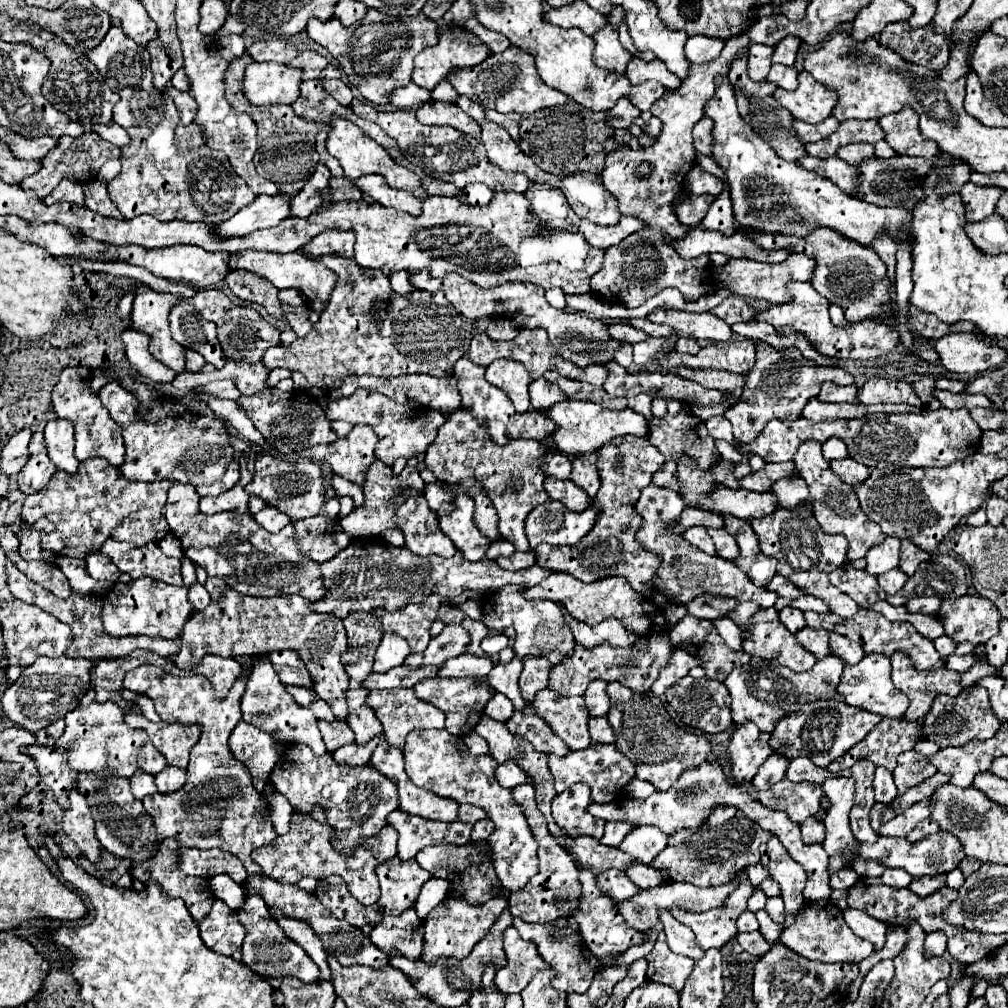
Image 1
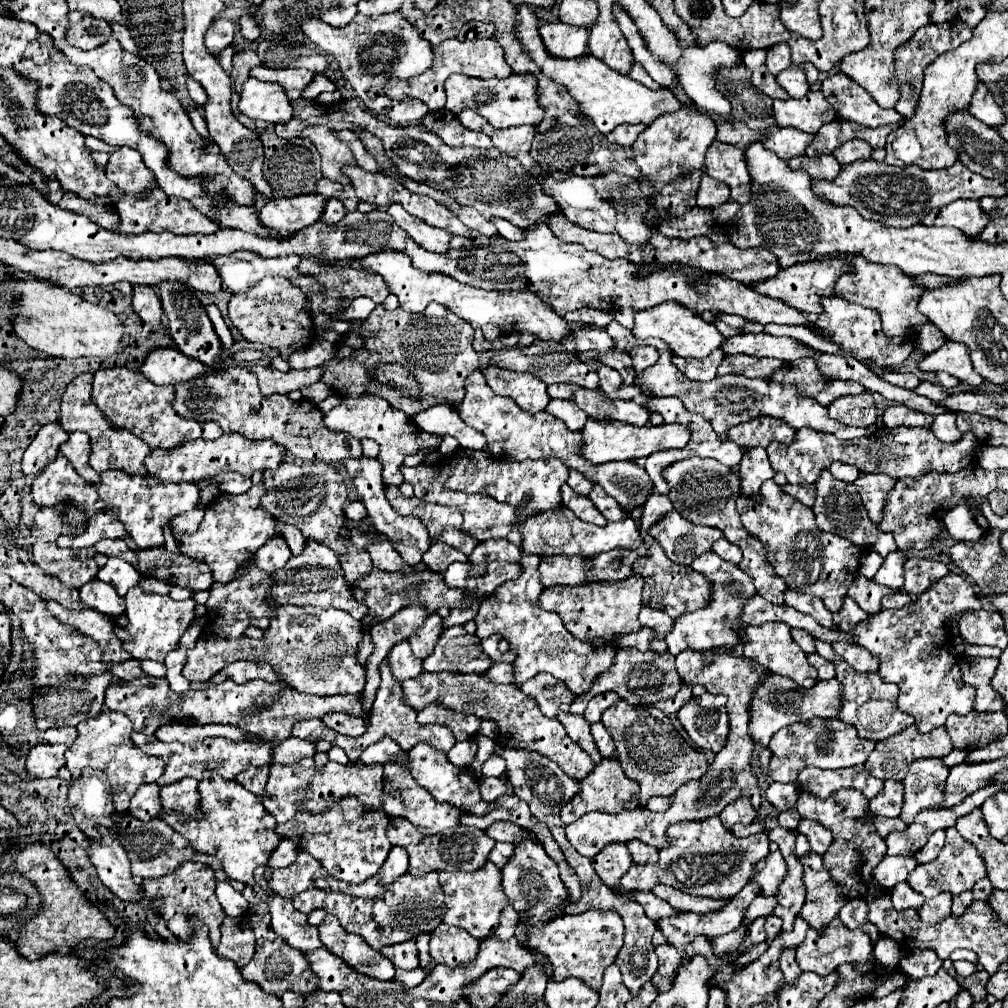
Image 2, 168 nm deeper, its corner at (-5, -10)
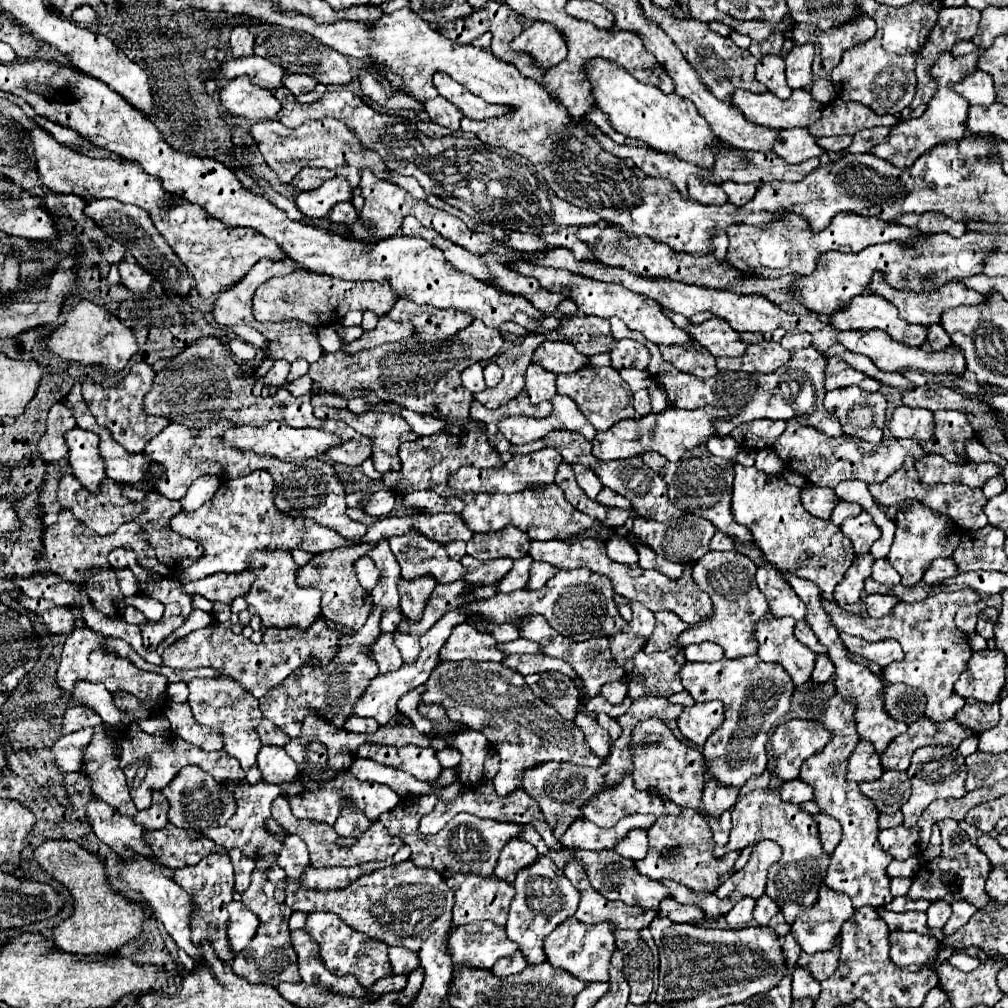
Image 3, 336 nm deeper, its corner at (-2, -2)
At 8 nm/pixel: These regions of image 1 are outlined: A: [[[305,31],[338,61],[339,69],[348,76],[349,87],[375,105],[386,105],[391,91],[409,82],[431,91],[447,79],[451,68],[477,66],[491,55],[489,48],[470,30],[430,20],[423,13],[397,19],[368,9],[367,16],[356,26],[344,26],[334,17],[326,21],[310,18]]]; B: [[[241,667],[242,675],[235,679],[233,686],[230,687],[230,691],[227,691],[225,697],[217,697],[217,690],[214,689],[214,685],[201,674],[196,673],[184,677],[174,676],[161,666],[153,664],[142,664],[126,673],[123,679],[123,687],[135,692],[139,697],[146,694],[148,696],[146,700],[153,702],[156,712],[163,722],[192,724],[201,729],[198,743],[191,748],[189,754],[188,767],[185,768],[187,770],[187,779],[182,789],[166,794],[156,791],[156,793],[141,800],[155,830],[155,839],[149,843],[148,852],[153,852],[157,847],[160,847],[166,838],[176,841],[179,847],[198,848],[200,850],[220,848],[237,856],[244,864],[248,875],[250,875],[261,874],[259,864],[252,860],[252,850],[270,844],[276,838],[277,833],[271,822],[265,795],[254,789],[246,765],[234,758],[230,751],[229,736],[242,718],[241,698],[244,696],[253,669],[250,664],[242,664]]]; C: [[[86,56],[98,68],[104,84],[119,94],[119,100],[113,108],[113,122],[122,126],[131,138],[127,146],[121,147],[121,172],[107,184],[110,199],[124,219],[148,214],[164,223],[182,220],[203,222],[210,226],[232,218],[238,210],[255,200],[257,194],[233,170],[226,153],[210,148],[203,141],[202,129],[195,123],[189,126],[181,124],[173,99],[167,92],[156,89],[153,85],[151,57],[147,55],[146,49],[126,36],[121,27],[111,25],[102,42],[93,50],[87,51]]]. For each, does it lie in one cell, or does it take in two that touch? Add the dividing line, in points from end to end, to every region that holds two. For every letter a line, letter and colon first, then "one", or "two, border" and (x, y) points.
A: two, border (439, 21), (439, 39), (435, 45), (425, 48), (414, 59), (410, 77), (411, 81)
B: one
C: one

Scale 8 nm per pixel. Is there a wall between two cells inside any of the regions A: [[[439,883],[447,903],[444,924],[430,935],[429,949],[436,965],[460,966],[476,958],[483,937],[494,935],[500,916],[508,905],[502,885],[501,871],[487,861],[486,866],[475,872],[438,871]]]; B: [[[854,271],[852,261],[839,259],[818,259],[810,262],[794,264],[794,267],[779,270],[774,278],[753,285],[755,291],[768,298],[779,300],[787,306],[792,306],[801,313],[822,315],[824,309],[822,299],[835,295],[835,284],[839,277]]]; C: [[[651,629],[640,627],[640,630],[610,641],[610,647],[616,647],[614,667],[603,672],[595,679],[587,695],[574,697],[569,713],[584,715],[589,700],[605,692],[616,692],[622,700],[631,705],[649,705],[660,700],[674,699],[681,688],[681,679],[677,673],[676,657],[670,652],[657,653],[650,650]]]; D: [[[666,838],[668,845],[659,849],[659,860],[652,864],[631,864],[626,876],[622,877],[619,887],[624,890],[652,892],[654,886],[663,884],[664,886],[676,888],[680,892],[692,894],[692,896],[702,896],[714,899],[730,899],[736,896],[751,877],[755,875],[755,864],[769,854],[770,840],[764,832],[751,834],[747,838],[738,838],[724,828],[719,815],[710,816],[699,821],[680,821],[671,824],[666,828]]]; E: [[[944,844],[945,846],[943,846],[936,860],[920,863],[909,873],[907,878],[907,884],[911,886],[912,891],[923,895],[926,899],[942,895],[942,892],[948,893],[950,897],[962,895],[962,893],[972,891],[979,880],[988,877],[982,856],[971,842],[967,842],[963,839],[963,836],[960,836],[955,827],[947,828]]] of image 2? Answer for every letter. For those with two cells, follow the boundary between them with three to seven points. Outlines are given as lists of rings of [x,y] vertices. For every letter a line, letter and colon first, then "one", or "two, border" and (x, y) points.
A: two, border (444, 923), (462, 927), (480, 940)
B: one
C: two, border (617, 648), (631, 646), (639, 650), (649, 649)
D: one
E: one

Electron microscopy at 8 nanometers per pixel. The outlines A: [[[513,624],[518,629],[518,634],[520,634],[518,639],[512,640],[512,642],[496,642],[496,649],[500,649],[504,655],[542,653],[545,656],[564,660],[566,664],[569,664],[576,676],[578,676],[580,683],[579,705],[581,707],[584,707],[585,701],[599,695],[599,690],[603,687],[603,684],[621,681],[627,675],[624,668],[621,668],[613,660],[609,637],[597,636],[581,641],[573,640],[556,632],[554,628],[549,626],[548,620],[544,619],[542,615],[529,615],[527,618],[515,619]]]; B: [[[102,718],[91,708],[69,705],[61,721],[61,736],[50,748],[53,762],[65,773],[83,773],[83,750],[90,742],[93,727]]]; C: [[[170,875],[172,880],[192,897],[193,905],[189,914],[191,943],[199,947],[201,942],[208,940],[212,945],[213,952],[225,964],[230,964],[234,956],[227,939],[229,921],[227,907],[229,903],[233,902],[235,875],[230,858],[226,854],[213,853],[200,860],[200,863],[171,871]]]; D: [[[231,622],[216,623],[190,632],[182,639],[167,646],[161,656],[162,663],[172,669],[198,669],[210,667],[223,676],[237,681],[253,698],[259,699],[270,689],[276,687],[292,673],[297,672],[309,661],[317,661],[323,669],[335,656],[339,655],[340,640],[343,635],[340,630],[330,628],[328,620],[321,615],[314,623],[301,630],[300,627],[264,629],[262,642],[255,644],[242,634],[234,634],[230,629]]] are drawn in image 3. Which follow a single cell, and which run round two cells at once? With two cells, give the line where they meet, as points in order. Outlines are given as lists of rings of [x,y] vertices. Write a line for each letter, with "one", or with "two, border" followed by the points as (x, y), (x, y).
A: two, border (518, 637), (526, 637), (534, 641), (539, 646), (541, 652)
B: two, border (92, 727), (83, 727), (80, 730), (61, 735)
C: one
D: one

